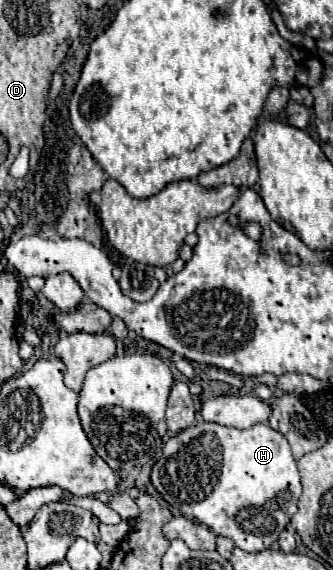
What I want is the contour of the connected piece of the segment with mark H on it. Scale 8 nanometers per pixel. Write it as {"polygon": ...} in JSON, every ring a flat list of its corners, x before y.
{"polygon":[[198,420,168,438,150,480,168,506,206,524,216,536,230,538,244,552,270,548,288,526,302,494,290,444,268,424,238,430]]}

